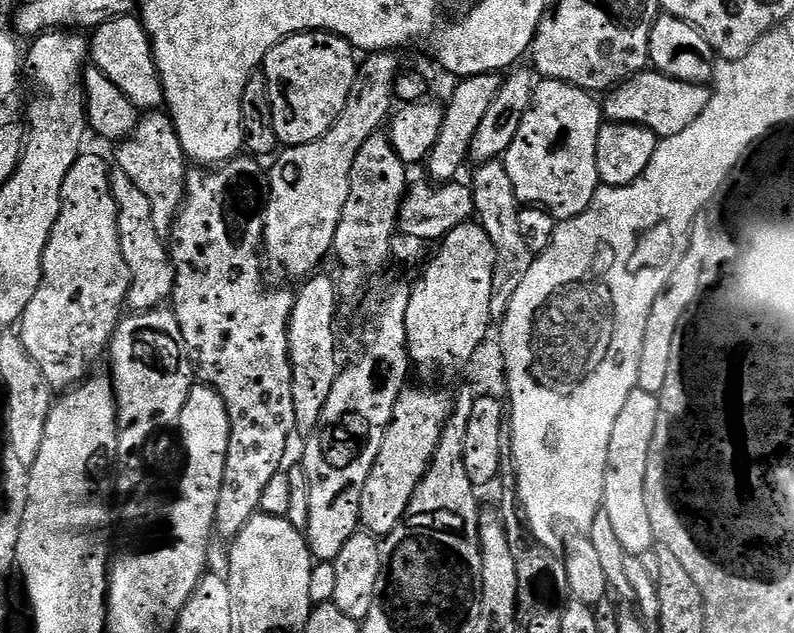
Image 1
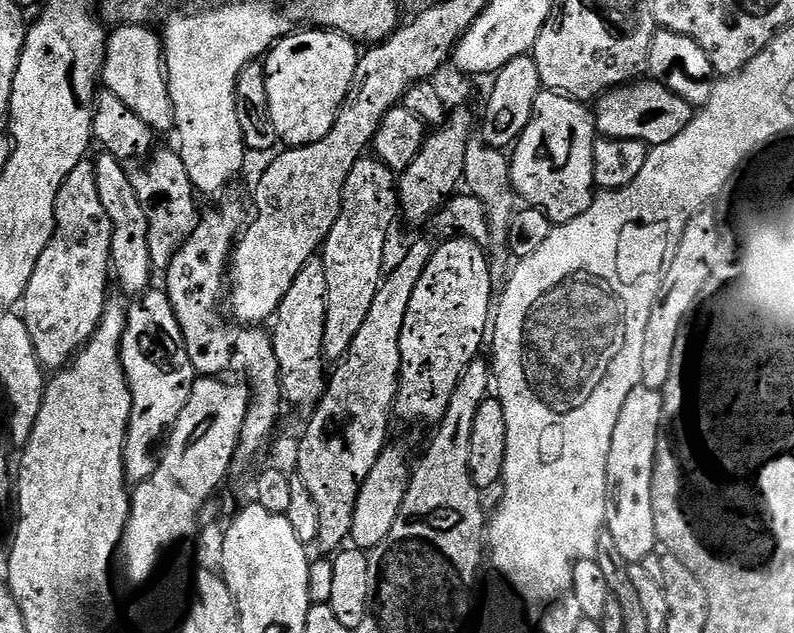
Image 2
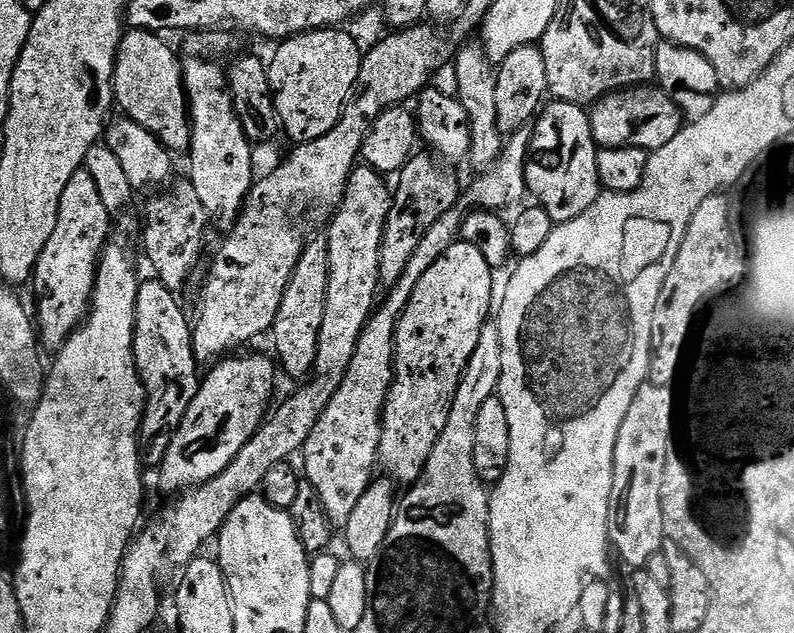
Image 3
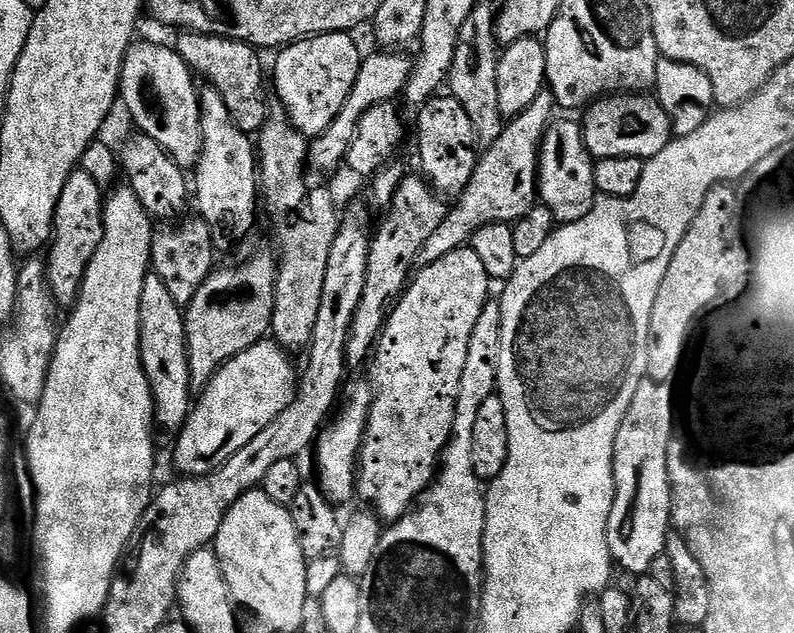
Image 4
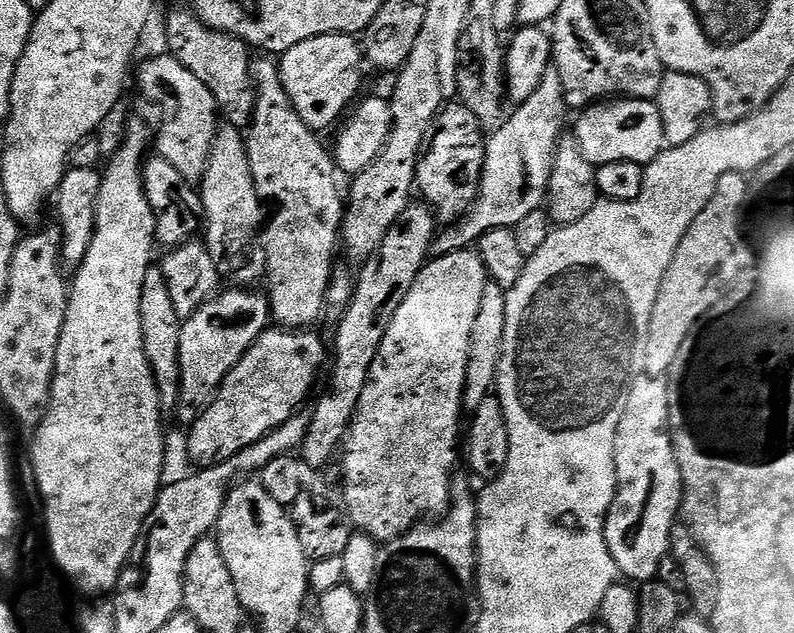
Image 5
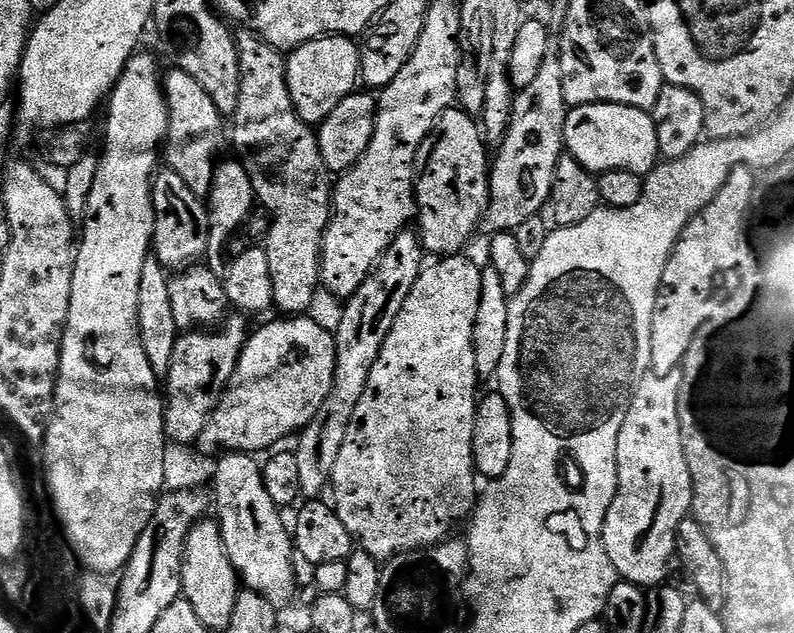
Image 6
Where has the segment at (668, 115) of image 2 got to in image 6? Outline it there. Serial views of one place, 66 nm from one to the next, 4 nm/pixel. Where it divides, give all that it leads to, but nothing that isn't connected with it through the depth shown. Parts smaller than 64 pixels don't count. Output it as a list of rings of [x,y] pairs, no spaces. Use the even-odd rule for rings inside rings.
[[[583,104],[572,108],[564,127],[564,146],[567,155],[572,156],[587,172],[599,174],[610,170],[630,170],[647,177],[661,159],[656,124],[643,108],[631,108],[625,104]]]

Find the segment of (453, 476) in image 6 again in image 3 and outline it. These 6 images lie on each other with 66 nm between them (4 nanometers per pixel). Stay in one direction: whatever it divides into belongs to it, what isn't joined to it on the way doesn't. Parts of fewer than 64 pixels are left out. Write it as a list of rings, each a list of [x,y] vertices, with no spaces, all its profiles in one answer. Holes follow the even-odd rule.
[[[457,242],[450,246],[450,250],[446,250],[446,254],[442,254],[442,258],[438,258],[438,262],[434,262],[434,266],[430,266],[430,270],[426,270],[426,274],[422,274],[418,286],[414,286],[414,294],[410,298],[410,302],[406,306],[406,310],[396,327],[392,384],[388,387],[388,397],[384,403],[384,411],[380,413],[380,451],[378,453],[378,464],[381,469],[384,467],[389,472],[385,473],[397,485],[411,486],[416,483],[417,478],[422,474],[422,470],[430,458],[430,450],[434,450],[434,442],[438,442],[438,434],[442,434],[442,429],[446,427],[446,418],[450,418],[450,406],[454,402],[454,394],[458,390],[462,374],[470,362],[470,354],[474,354],[474,346],[478,346],[478,338],[480,337],[482,326],[489,323],[490,316],[488,316],[488,311],[491,308],[493,311],[494,308],[494,296],[492,300],[492,276],[494,276],[494,270],[487,264],[482,251],[478,250],[477,246]]]

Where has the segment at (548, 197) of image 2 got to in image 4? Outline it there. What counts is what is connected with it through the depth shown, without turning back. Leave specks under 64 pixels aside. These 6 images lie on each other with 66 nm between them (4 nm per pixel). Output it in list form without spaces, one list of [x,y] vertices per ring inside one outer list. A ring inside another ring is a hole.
[[[553,119],[540,143],[539,203],[552,211],[553,218],[560,224],[578,222],[592,207],[597,195],[595,169],[594,157],[584,145],[581,125],[577,121],[575,124],[572,120]]]

